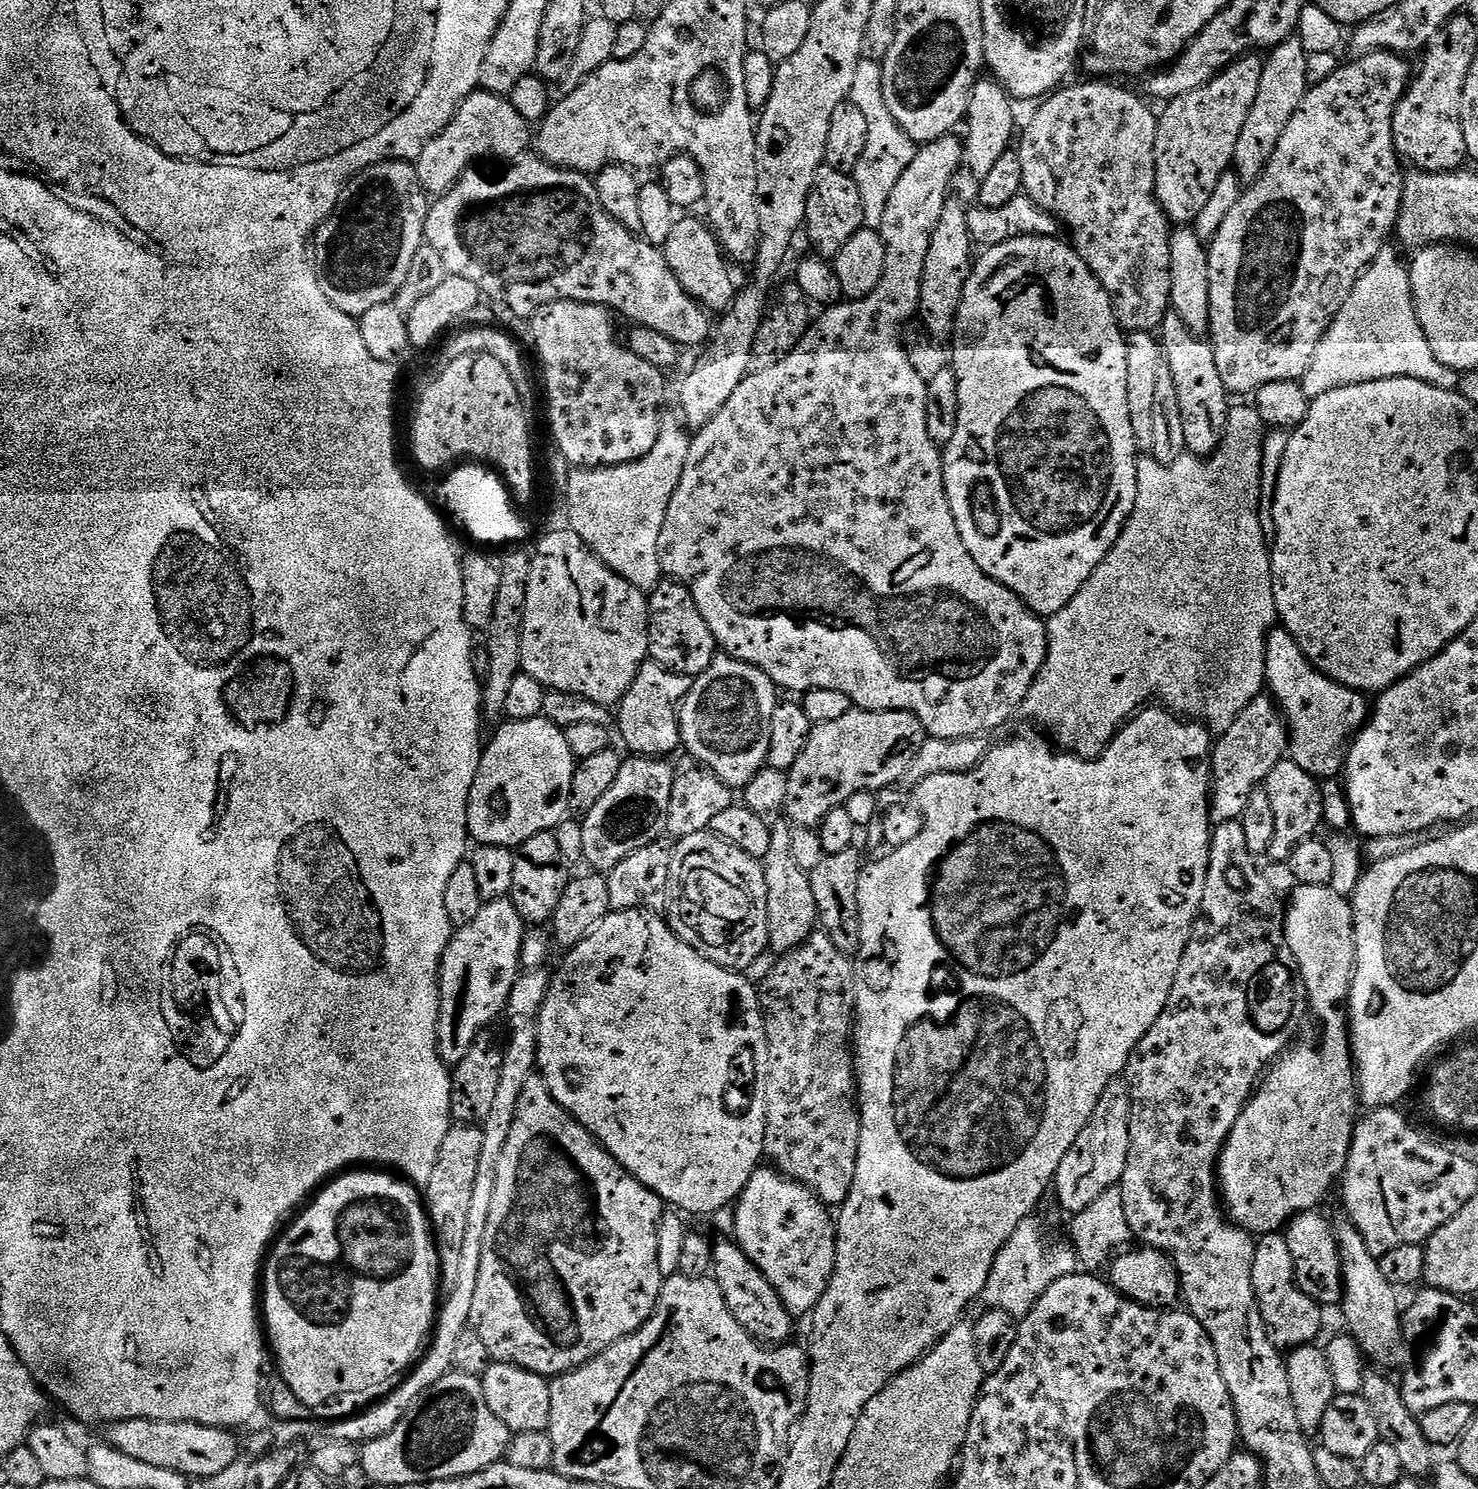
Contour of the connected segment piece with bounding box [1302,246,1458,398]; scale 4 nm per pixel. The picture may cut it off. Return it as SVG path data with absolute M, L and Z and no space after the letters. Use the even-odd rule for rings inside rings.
M1385 246L1385 248L1377 254L1376 260L1370 265L1370 267L1360 275L1360 280L1354 286L1350 298L1346 298L1342 310L1338 310L1338 314L1332 320L1332 325L1328 327L1328 332L1322 338L1322 342L1318 346L1318 350L1312 359L1312 368L1306 373L1306 375L1304 375L1302 381L1309 397L1315 398L1321 396L1323 392L1329 392L1330 390L1341 388L1347 384L1361 384L1362 382L1374 382L1375 380L1389 380L1395 376L1409 376L1415 380L1421 380L1427 384L1432 384L1435 388L1455 389L1457 387L1456 379L1458 379L1458 373L1456 369L1447 368L1445 364L1438 362L1438 358L1430 350L1430 342L1426 338L1426 334L1422 330L1422 326L1416 317L1416 305L1412 303L1412 282L1413 277L1410 275L1409 269L1406 267L1405 261L1403 264L1403 262L1396 257L1396 252L1392 249L1392 246Z

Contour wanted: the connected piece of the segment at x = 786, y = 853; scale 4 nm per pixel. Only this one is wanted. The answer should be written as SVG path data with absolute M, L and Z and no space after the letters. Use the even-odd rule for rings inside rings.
M787 823L771 825L770 848L762 857L768 887L768 942L780 954L795 951L818 928L816 923L816 892L809 873L794 862L790 854L792 828Z

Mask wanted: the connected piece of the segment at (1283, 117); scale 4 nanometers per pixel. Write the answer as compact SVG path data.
M1299 38L1284 40L1267 53L1258 98L1254 98L1254 106L1250 106L1250 114L1246 114L1246 122L1242 125L1242 134L1238 134L1234 168L1241 181L1259 180L1260 173L1268 167L1268 160L1278 146L1278 138L1282 138L1282 130L1286 130L1286 122L1294 118L1294 110L1298 110L1310 87L1308 60L1309 53L1305 52Z

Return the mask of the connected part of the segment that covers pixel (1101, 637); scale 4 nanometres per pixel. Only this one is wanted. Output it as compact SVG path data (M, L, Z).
M1251 403L1240 404L1237 406L1229 407L1228 410L1228 431L1224 434L1224 440L1221 442L1220 447L1212 453L1211 456L1205 457L1194 456L1191 454L1185 454L1178 457L1174 463L1170 465L1160 464L1150 454L1144 454L1137 459L1136 462L1136 477L1138 478L1138 498L1136 499L1136 505L1132 511L1132 517L1128 520L1124 526L1124 531L1121 532L1118 542L1114 547L1108 551L1108 557L1106 557L1099 566L1096 568L1096 572L1090 577L1087 582L1080 587L1080 592L1072 599L1068 605L1062 610L1058 610L1053 616L1047 617L1046 627L1048 630L1048 656L1044 660L1042 670L1036 675L1036 680L1030 686L1030 690L1026 694L1024 699L1024 707L1022 709L1023 715L1033 716L1040 724L1045 724L1048 728L1056 728L1056 740L1055 743L1059 745L1061 749L1067 750L1069 753L1081 756L1083 760L1095 760L1097 756L1101 756L1104 753L1104 749L1112 743L1117 732L1120 731L1122 725L1139 709L1141 706L1147 705L1151 696L1161 696L1163 703L1167 705L1171 711L1179 714L1184 718L1191 718L1196 722L1203 722L1209 733L1222 734L1226 730L1230 730L1230 726L1234 726L1234 722L1238 718L1238 714L1242 710L1246 710L1246 706L1253 700L1254 697L1261 695L1265 691L1266 681L1264 679L1264 659L1266 658L1266 642L1268 641L1268 633L1273 628L1277 627L1278 617L1276 614L1276 603L1274 602L1274 586L1272 585L1272 553L1270 551L1270 540L1264 537L1264 524L1266 528L1266 520L1260 517L1260 496L1262 497L1262 477L1264 474L1264 447L1266 445L1266 438L1264 438L1264 432L1266 433L1266 425L1264 420L1260 416L1260 411L1255 408Z

